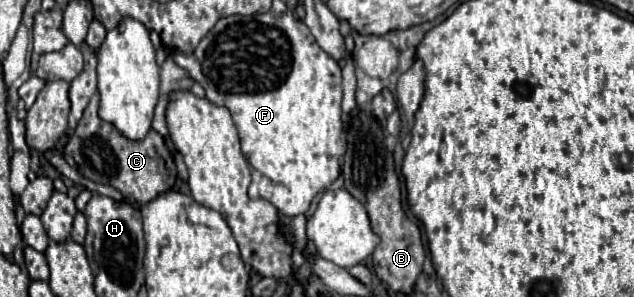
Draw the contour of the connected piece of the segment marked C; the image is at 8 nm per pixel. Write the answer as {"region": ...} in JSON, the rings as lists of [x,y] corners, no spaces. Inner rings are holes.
{"region":[[[95,94],[85,108],[85,116],[79,120],[75,134],[69,138],[65,146],[65,160],[85,174],[85,178],[107,184],[119,190],[127,200],[133,202],[149,202],[149,198],[155,198],[157,194],[171,190],[175,186],[177,168],[173,162],[171,152],[165,146],[165,140],[159,132],[149,130],[143,140],[129,140],[125,138],[113,124],[105,122],[97,114],[99,110],[99,94]],[[165,174],[167,174],[167,186],[165,186]]]}

